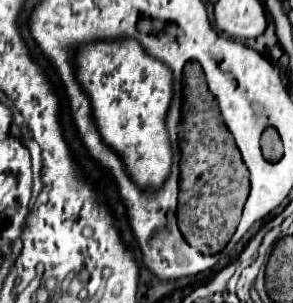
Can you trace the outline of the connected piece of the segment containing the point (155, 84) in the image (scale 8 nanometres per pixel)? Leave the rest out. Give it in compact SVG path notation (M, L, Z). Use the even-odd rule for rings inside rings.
M102 40L102 44L86 44L86 48L78 48L74 54L74 68L78 84L82 84L84 92L90 96L92 118L104 144L120 156L130 180L140 190L158 192L172 168L172 144L166 132L166 116L170 100L174 98L174 76L170 68L160 60L146 56L136 40Z

